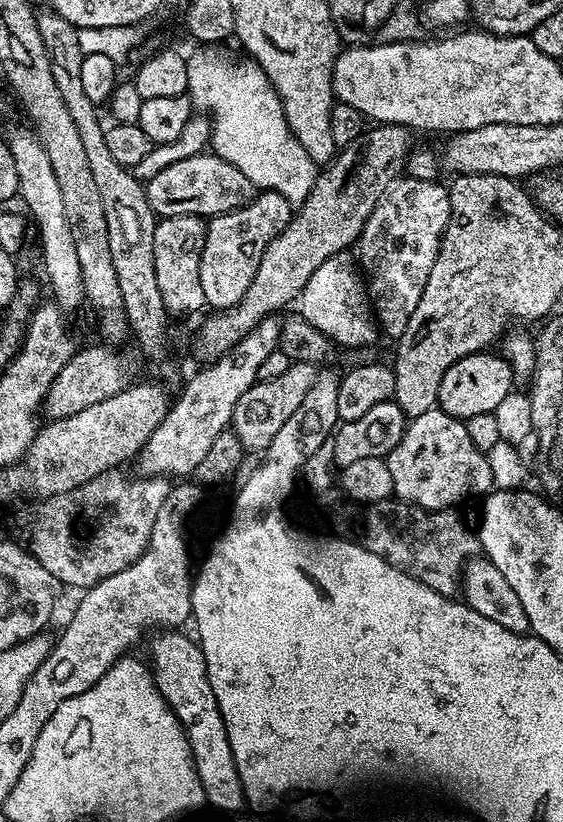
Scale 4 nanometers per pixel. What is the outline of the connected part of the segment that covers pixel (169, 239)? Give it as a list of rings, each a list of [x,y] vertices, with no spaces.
[[[176,216],[157,219],[154,230],[154,278],[162,290],[169,313],[184,316],[205,307],[200,277],[200,255],[208,229],[203,216]]]

